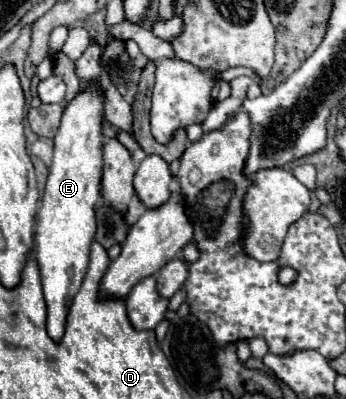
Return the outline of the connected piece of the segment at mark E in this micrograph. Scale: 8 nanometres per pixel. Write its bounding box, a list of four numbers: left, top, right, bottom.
[36,80,104,342]

